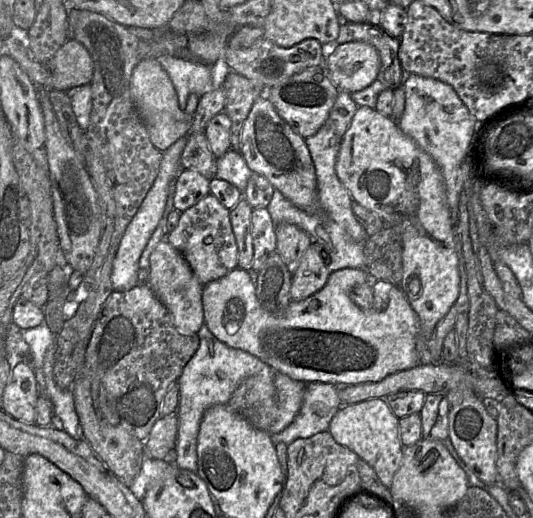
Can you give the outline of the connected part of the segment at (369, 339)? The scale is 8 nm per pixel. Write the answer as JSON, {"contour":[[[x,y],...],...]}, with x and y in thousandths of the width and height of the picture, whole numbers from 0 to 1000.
{"contour":[[[441,517],[430,525],[424,533],[402,541],[379,556],[379,587],[381,587],[381,606],[383,606],[383,625],[390,631],[396,643],[417,662],[426,668],[448,676],[456,676],[473,683],[475,687],[486,691],[493,701],[501,703],[514,718],[523,718],[540,726],[542,730],[565,736],[570,739],[619,739],[632,745],[647,743],[672,743],[681,739],[704,739],[719,734],[734,722],[741,722],[758,714],[777,710],[788,703],[786,685],[780,674],[780,662],[784,651],[790,647],[790,631],[782,606],[777,602],[760,568],[754,564],[750,554],[739,552],[730,544],[715,541],[698,541],[702,587],[692,598],[679,598],[657,575],[659,560],[681,546],[694,544],[694,531],[685,519],[662,519],[647,517],[621,525],[617,529],[614,546],[610,552],[591,566],[567,581],[548,581],[538,595],[537,602],[529,610],[516,610],[501,602],[488,587],[480,571],[480,556],[469,539],[463,521],[452,517]]]}

